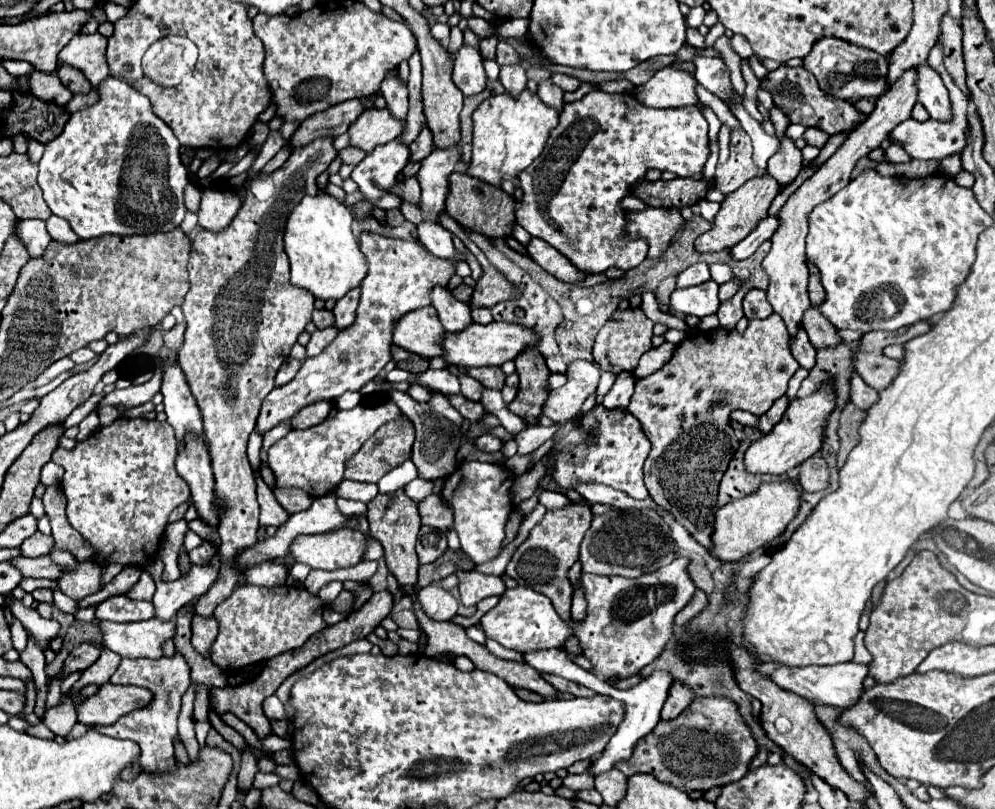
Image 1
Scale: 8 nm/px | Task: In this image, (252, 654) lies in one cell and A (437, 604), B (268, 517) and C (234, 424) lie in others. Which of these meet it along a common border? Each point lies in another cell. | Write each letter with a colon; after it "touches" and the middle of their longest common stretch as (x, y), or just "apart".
A: apart
B: apart
C: touches (225, 599)

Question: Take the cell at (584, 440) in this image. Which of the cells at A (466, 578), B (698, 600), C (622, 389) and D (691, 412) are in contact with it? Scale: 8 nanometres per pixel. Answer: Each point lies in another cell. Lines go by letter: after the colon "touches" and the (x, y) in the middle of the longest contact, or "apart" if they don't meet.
A: apart
B: apart
C: touches (613, 407)
D: touches (650, 444)

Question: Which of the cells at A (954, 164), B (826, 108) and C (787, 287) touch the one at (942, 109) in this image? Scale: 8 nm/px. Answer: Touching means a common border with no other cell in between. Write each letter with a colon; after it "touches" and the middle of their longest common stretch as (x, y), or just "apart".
A: apart
B: apart
C: touches (915, 84)

